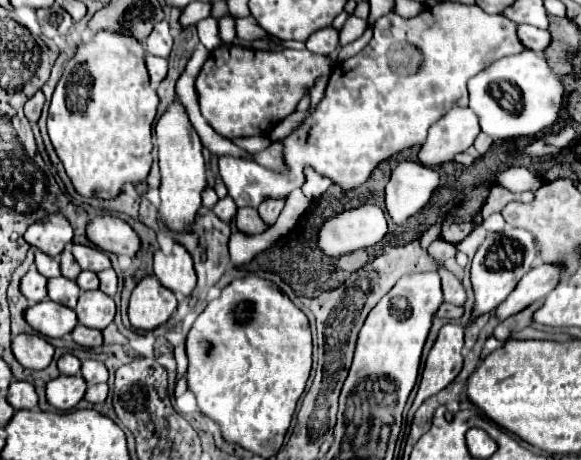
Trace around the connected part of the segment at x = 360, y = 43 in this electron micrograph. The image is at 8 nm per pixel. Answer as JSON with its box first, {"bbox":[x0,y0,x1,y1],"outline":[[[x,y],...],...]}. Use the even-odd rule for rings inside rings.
{"bbox":[338,25,373,62],"outline":[[[368,25],[368,27],[366,27],[366,31],[360,38],[342,47],[338,56],[338,61],[344,62],[350,57],[353,57],[354,55],[358,54],[369,43],[372,36],[373,36],[373,27],[372,25]]]}

